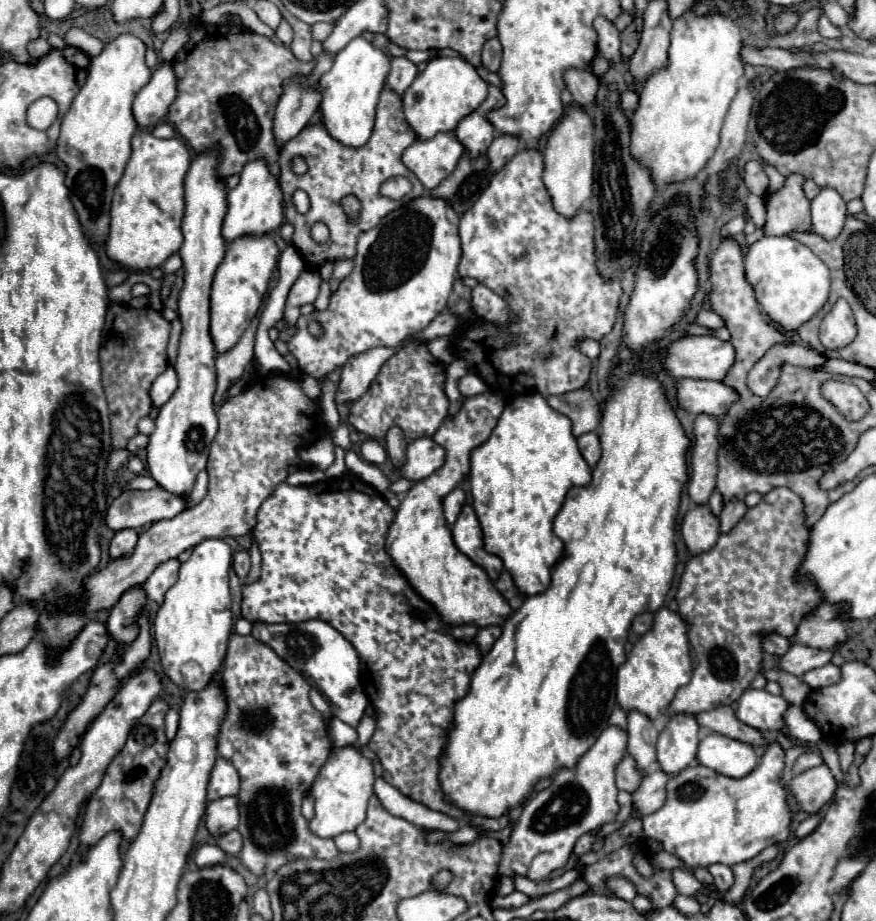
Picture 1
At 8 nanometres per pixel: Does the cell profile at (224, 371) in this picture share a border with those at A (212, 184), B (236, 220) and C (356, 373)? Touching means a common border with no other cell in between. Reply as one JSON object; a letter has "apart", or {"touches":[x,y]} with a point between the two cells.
{"A":{"touches":[215,381]},"B":"apart","C":"apart"}

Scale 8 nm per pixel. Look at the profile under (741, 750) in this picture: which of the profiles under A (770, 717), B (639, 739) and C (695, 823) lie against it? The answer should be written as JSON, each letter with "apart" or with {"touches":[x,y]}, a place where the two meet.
{"A":"apart","B":"apart","C":{"touches":[724,774]}}

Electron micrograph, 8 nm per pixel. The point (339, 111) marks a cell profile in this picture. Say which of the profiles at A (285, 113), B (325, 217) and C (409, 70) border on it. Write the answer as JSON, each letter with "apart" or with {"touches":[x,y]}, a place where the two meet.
{"A":{"touches":[320,98]},"B":{"touches":[366,141]},"C":{"touches":[387,74]}}

